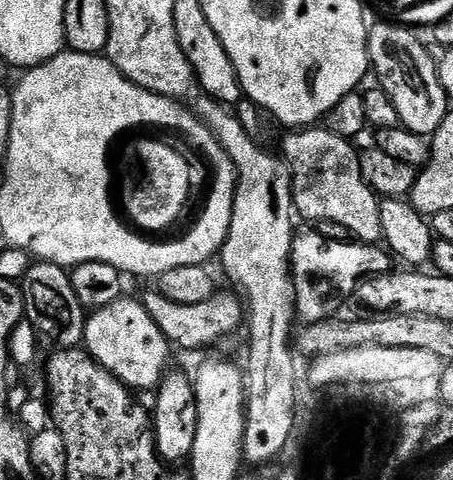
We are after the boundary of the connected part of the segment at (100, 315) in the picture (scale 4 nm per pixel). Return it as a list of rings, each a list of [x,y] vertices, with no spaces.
[[[122,295],[107,307],[95,310],[84,322],[83,348],[103,369],[110,371],[122,384],[133,391],[155,390],[164,380],[169,368],[168,349],[170,343],[158,331],[158,323],[150,319],[143,300],[136,301],[129,295]]]

